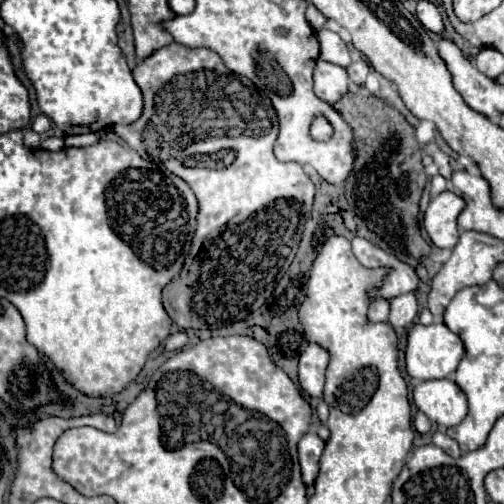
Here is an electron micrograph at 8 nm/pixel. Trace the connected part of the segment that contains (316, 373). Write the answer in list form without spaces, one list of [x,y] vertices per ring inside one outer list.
[[[309,344],[299,358],[299,386],[307,398],[321,398],[325,386],[329,354],[317,344]]]

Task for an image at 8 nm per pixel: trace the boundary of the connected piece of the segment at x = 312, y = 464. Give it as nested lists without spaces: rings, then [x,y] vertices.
[[[307,432],[299,440],[299,462],[301,462],[303,480],[305,480],[307,486],[311,486],[317,478],[319,458],[323,454],[323,448],[325,448],[325,442],[315,432]]]

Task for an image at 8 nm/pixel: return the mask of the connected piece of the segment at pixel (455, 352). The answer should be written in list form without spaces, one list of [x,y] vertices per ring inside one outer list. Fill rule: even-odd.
[[[435,322],[431,326],[417,324],[409,330],[407,350],[405,350],[407,374],[417,382],[419,380],[435,380],[435,378],[451,376],[457,370],[463,356],[465,356],[463,340],[457,334],[453,334],[443,322]]]

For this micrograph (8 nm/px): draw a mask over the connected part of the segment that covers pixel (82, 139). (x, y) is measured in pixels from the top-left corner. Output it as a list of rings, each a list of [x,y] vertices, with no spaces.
[[[91,132],[91,134],[79,134],[79,136],[65,136],[65,146],[91,146],[93,142],[99,140],[99,134],[97,132]]]

